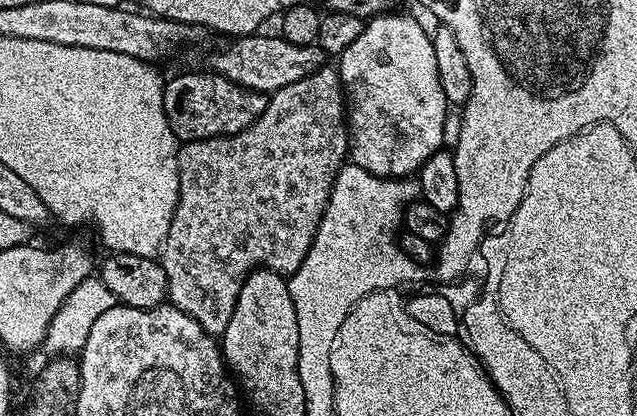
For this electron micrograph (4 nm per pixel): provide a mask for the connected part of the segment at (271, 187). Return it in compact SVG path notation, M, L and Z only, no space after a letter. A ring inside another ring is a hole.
M332 66L320 67L315 73L287 85L283 89L272 92L269 95L267 109L247 129L243 129L234 135L220 135L214 139L200 139L190 143L181 143L177 152L177 172L179 173L179 201L171 221L171 229L165 238L159 252L159 262L167 273L167 285L169 286L168 302L178 307L180 311L186 311L208 335L220 337L227 329L227 321L231 321L231 313L235 309L235 301L239 297L239 289L243 289L243 281L252 271L264 269L277 271L286 277L295 274L299 265L303 265L303 257L313 244L313 238L319 229L321 215L328 205L332 186L335 185L336 175L342 164L346 162L351 151L351 136L347 126L347 99L343 94L343 84L340 74L331 69Z

